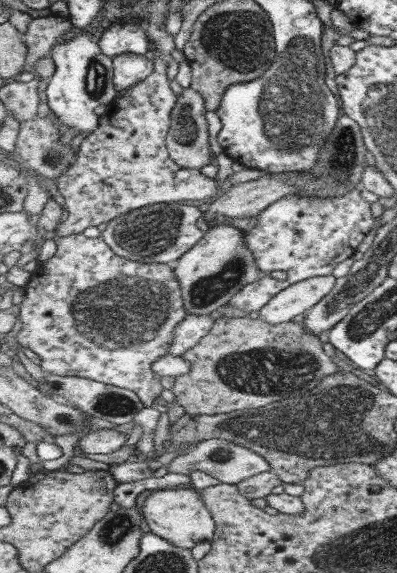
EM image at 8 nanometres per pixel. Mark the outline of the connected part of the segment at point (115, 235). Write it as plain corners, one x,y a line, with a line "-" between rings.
178,202
167,204
154,204
130,211
126,215
116,217
107,223
106,229
100,233
107,240
108,245
116,255
140,263
170,264
177,263
184,254
188,253
200,241
206,231
198,227
200,219
204,217
198,207
188,207
182,211
182,223
178,229
178,209
184,205

